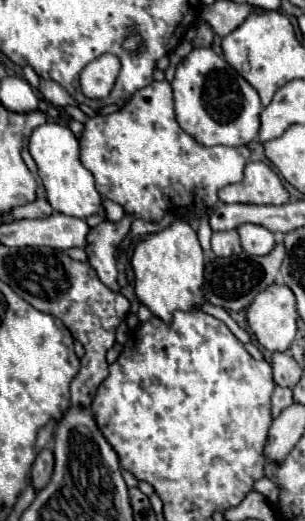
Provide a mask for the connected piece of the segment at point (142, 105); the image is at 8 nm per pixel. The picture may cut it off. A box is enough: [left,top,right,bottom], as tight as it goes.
[79,80,251,292]

